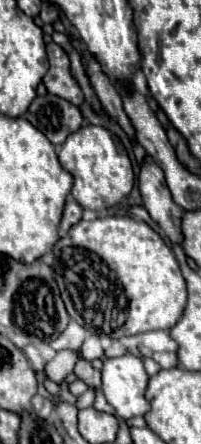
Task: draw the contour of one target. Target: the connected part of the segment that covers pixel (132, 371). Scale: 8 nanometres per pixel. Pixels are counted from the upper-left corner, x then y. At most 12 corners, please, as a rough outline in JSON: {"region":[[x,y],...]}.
{"region":[[140,357],[104,359],[102,391],[120,417],[150,409]]}

